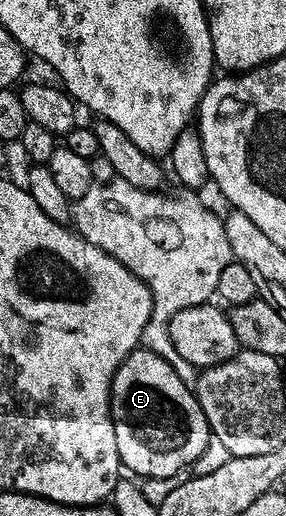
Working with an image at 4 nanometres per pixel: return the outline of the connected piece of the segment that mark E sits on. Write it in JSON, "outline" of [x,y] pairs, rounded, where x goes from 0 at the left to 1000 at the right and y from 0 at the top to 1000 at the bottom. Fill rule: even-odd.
{"outline":[[[514,676],[458,680],[399,723],[392,822],[420,895],[476,924],[594,924],[626,911],[668,907],[720,870],[734,845],[678,758],[636,742],[580,698]]]}

